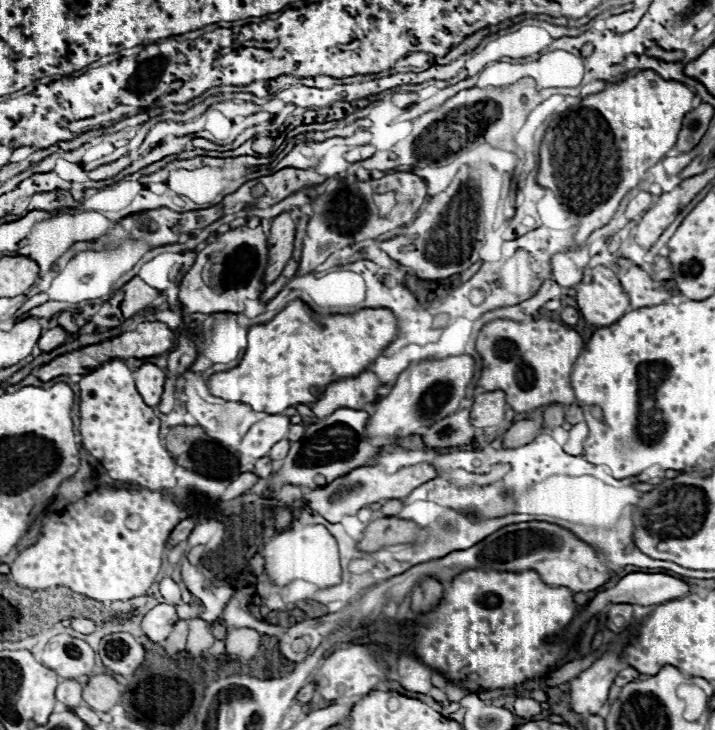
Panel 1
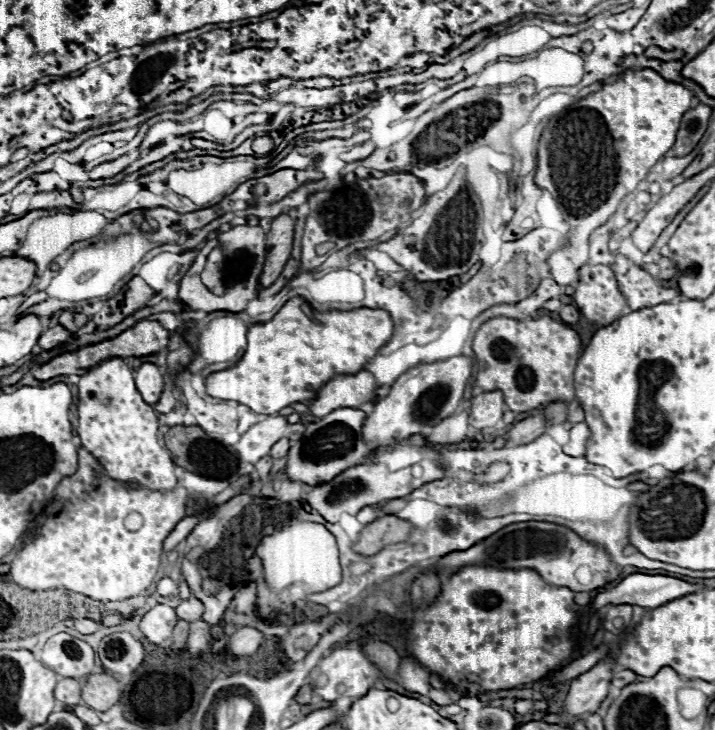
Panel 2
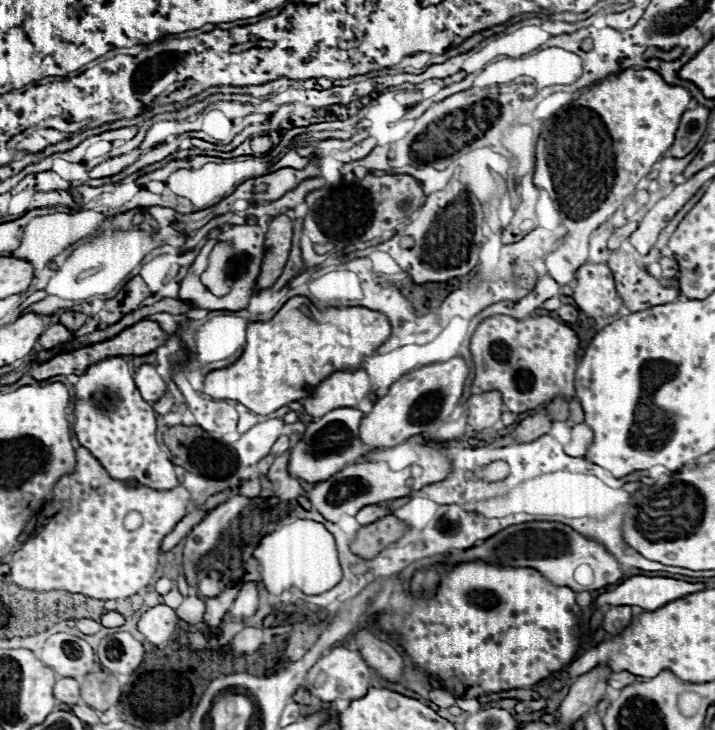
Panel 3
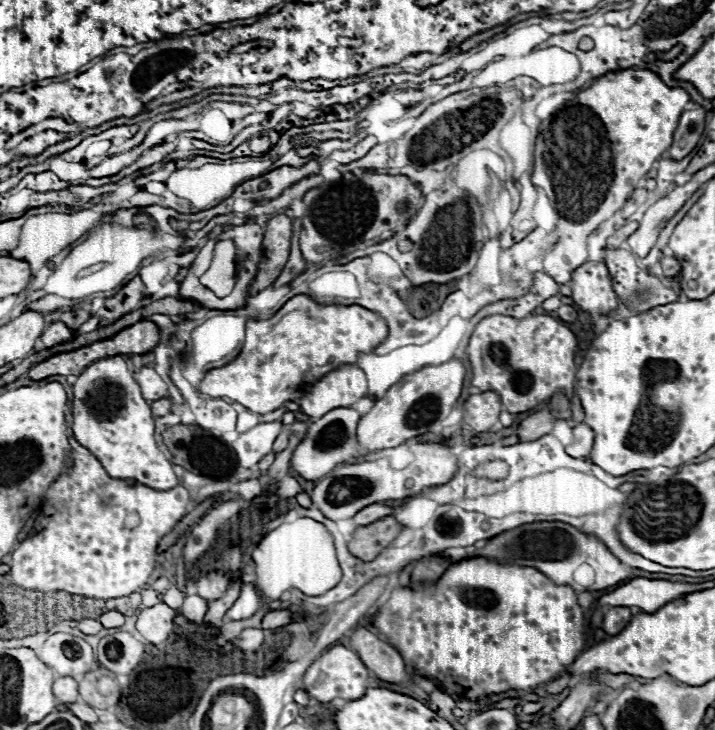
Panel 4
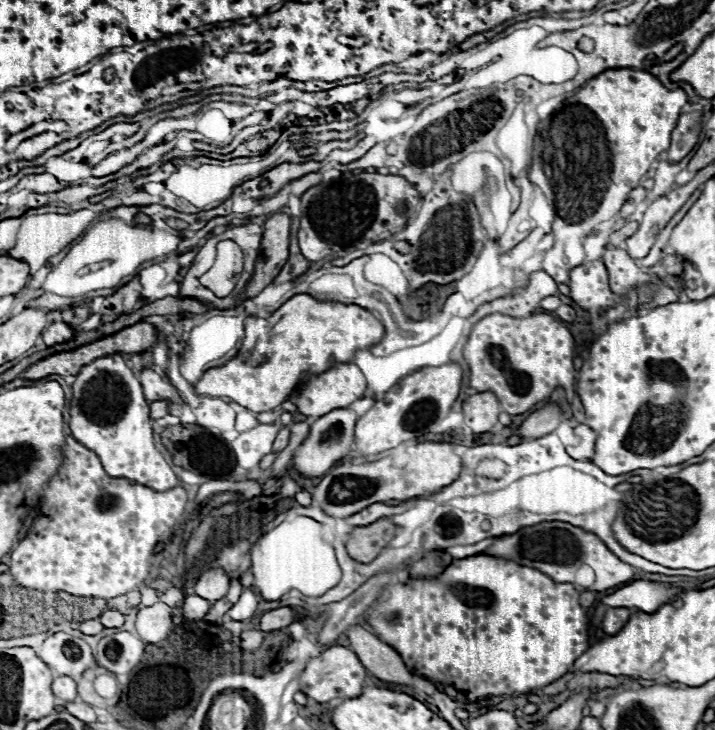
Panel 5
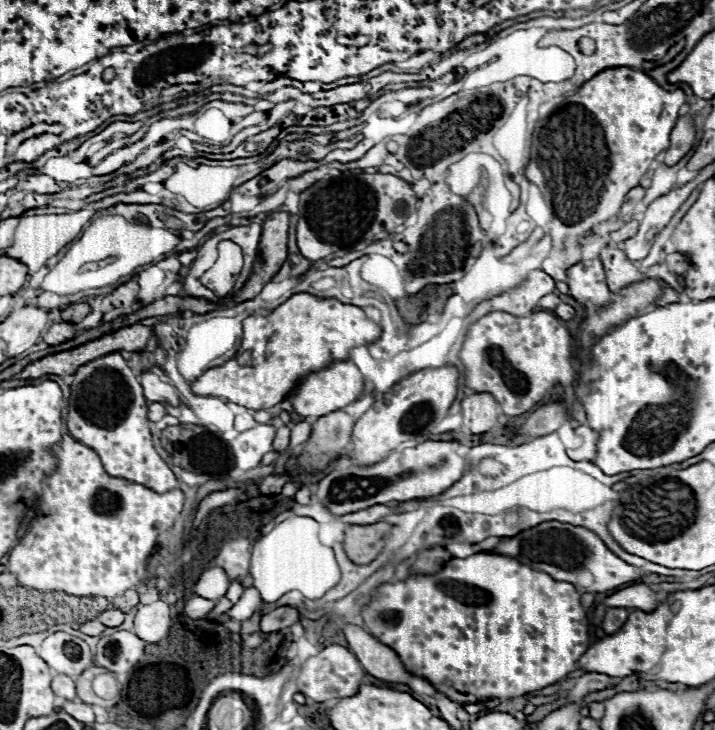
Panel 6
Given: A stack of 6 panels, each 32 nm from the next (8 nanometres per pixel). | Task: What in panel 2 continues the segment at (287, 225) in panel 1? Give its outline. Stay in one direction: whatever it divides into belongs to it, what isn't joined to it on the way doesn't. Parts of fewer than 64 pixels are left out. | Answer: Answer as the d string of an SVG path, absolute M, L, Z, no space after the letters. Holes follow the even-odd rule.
M280 214L272 220L270 232L266 234L266 262L260 274L260 286L268 288L280 276L284 264L292 252L292 234L294 234L294 220L288 214Z

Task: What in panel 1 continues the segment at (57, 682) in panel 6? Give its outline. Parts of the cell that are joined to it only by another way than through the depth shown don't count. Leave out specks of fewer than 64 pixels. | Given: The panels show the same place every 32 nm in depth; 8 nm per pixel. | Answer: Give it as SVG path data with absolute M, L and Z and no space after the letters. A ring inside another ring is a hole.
M60 680L56 688L56 700L66 704L68 708L74 708L82 702L82 686L76 680Z

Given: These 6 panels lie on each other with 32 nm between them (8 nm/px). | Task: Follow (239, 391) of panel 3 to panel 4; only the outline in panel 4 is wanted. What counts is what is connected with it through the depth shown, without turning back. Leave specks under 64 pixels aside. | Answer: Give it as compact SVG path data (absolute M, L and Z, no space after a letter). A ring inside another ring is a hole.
M298 294L272 318L250 318L238 358L222 368L208 370L198 392L212 398L230 398L256 414L268 414L300 398L304 384L312 384L342 364L356 364L360 352L372 352L386 336L386 322L362 306L322 306L306 294Z

